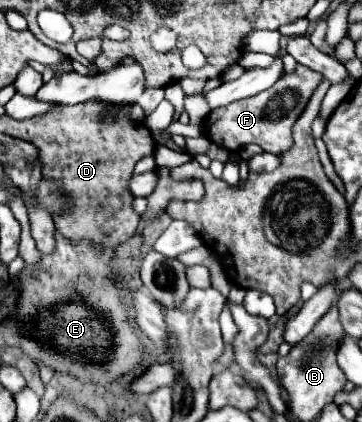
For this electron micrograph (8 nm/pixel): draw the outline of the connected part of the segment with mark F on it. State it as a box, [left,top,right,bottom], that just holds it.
[205,66,323,154]

